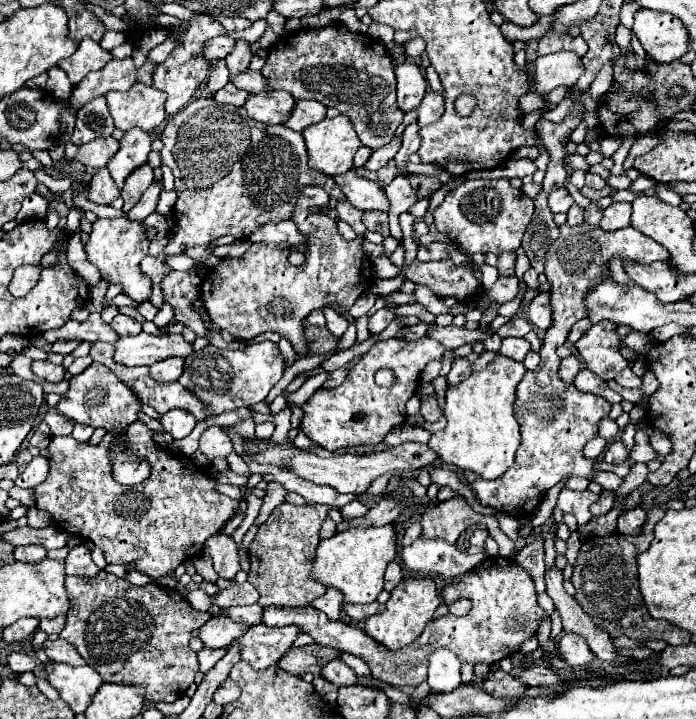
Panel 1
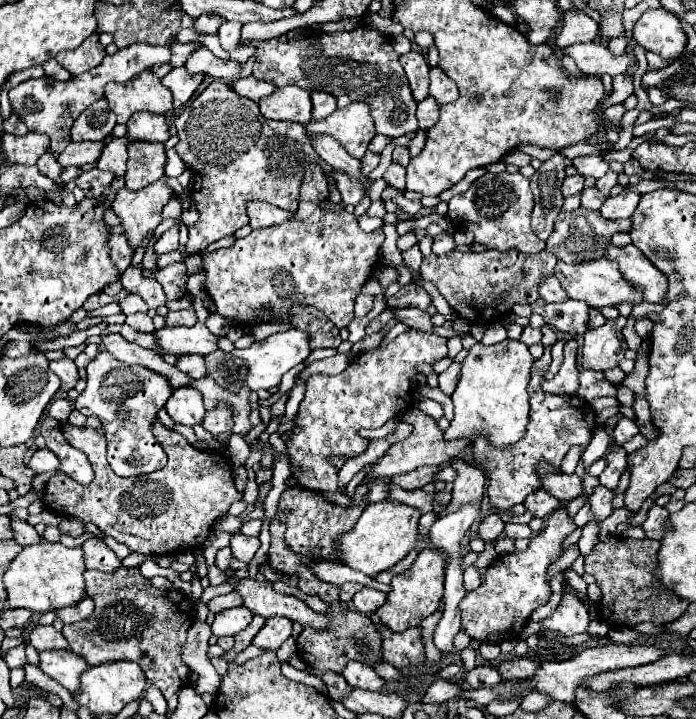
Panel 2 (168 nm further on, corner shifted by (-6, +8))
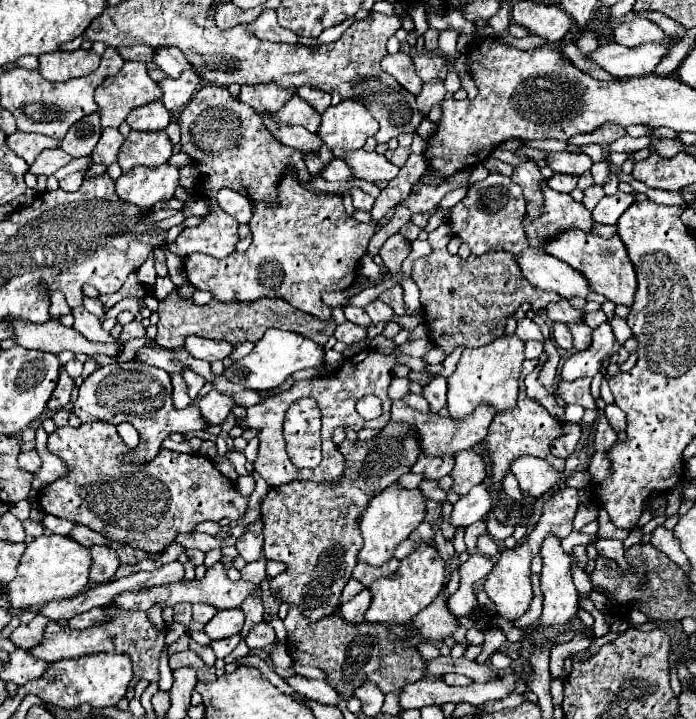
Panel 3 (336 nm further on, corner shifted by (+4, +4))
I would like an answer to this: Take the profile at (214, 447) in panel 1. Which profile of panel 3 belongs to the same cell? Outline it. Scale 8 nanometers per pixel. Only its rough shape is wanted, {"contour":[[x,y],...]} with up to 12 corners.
{"contour":[[212,389],[198,401],[202,417],[220,425],[232,409],[232,399]]}

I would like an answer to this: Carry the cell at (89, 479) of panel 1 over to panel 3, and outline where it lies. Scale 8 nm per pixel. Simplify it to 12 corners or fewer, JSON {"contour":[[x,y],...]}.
{"contour":[[110,423],[60,427],[50,515],[162,553],[248,497],[208,457],[122,463]]}

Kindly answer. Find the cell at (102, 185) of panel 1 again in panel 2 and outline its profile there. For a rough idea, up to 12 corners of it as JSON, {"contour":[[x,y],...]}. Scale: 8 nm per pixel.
{"contour":[[112,139],[104,147],[96,167],[126,173],[126,139]]}

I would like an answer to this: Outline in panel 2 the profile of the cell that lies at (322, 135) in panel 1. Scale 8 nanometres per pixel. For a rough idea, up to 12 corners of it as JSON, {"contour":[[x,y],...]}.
{"contour":[[350,103],[310,135],[334,137],[348,155],[362,159],[376,135],[370,107]]}

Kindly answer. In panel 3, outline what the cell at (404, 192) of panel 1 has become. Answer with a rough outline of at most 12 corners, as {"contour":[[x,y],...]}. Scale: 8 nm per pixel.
{"contour":[[364,149],[344,153],[352,175],[372,183],[390,181],[398,167]]}

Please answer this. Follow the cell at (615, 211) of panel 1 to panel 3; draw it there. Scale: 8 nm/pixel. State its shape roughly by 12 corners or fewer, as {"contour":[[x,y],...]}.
{"contour":[[622,191],[606,197],[592,211],[594,221],[616,225],[634,197]]}

